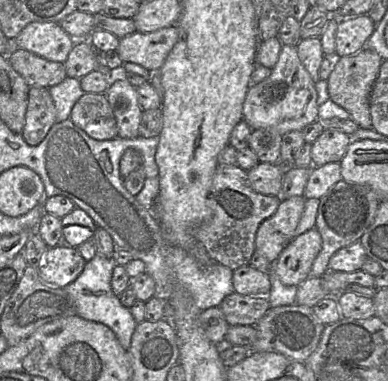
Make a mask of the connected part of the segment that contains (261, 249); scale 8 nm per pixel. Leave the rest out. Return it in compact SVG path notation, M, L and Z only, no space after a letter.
M294 196L280 201L275 213L264 220L256 233L255 251L275 263L280 253L294 238L305 207L305 198Z

